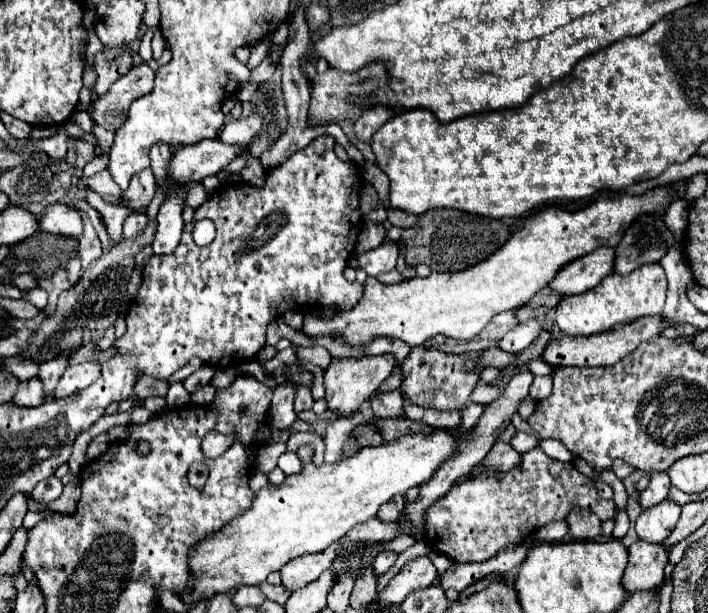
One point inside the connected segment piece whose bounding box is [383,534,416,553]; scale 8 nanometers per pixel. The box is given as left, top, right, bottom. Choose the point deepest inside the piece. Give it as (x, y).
(401, 543)

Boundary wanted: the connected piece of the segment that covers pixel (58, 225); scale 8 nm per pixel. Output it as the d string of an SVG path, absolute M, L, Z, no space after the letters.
M53 204L45 210L45 214L39 216L39 228L43 232L51 232L51 234L59 234L59 236L71 236L75 240L81 240L83 218L69 204Z

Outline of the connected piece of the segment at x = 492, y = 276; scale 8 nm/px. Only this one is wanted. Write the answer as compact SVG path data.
M657 188L641 196L603 196L575 212L547 206L531 216L525 226L487 260L463 272L431 272L427 278L415 276L399 284L381 284L375 278L367 278L363 298L355 308L329 320L305 316L302 330L307 336L333 336L341 332L351 344L367 344L377 336L399 338L409 346L423 344L437 334L471 340L495 314L523 306L567 262L603 246L617 246L625 228L637 216L657 212L669 198L667 188Z

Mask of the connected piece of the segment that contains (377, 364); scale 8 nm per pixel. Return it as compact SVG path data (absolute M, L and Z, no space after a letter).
M363 356L363 358L333 358L325 370L325 398L329 410L337 410L341 416L349 416L379 388L383 380L391 376L395 368L395 356Z

